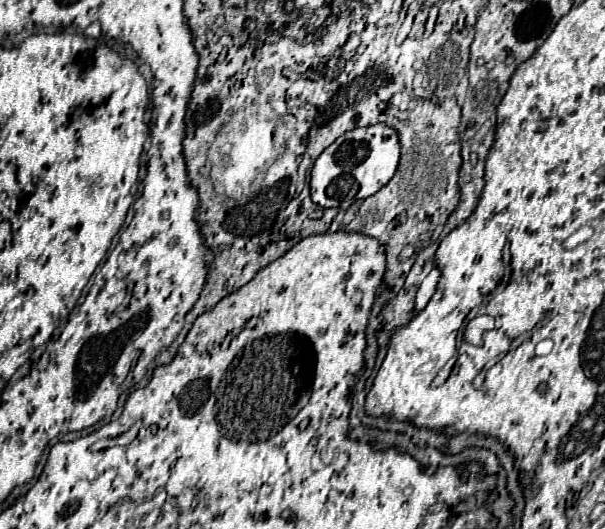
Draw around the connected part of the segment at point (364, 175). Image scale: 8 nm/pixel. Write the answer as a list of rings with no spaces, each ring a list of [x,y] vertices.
[[[377,122],[365,128],[353,128],[341,134],[321,152],[311,170],[311,198],[321,208],[347,210],[355,200],[369,198],[381,190],[395,174],[401,156],[401,142],[395,128]]]

